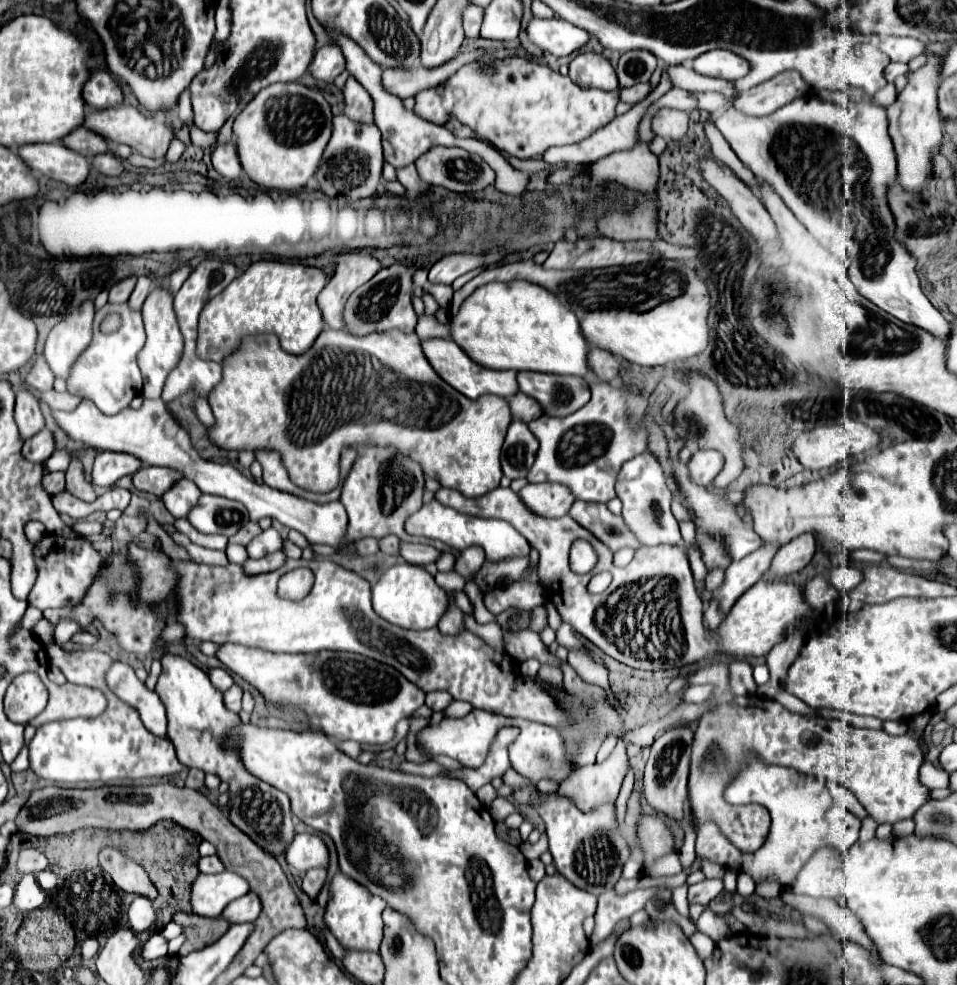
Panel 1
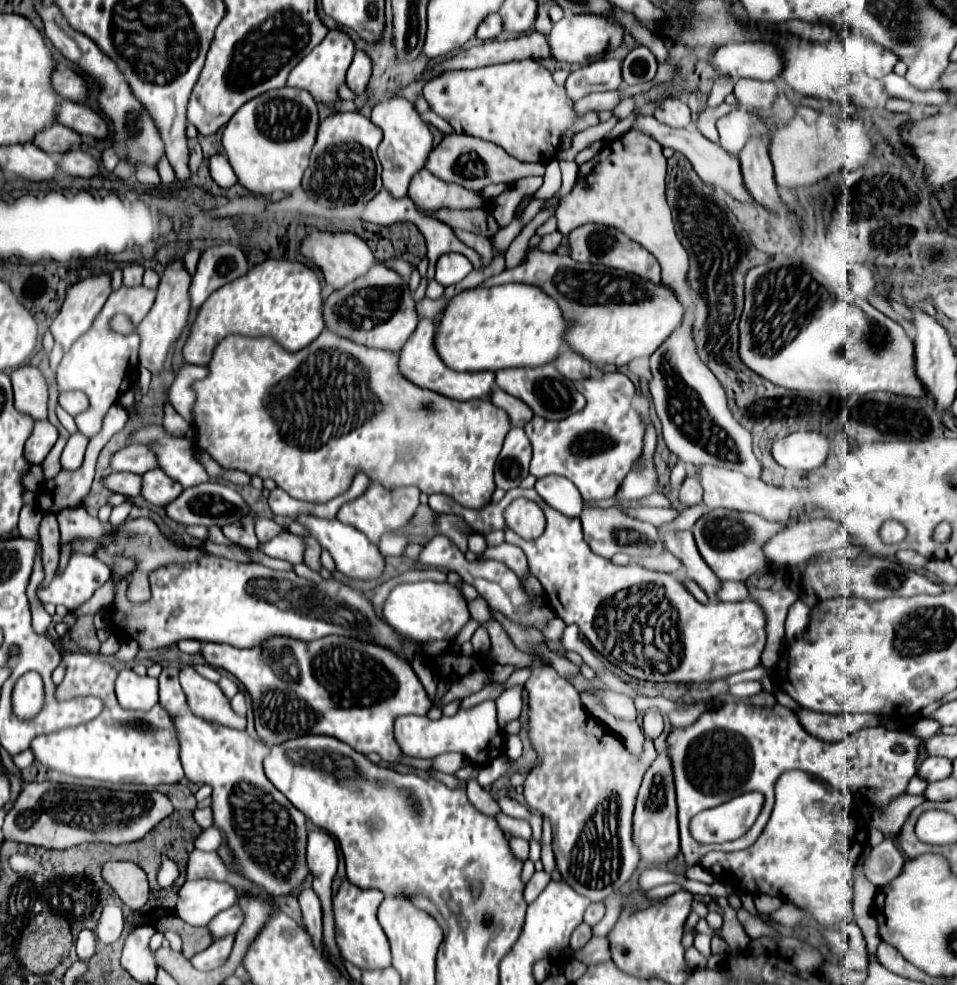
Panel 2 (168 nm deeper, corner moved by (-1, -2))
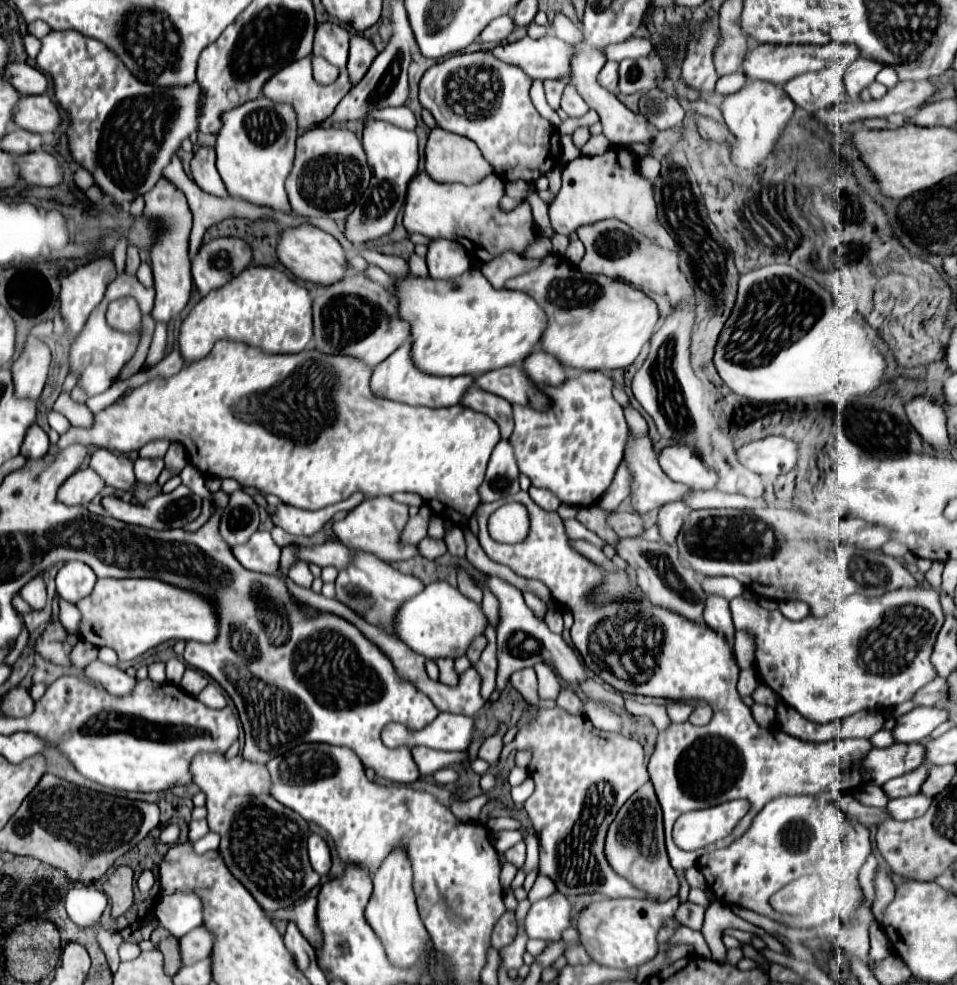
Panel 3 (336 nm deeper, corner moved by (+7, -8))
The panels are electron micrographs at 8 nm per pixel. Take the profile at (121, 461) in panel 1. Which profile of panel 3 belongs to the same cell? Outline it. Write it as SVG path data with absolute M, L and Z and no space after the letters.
M136 459L136 479L140 483L154 483L160 475L160 471L164 469L164 461L162 459Z

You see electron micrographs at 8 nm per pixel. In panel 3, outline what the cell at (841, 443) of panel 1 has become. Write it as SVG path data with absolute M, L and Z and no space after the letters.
M766 437L738 449L740 461L758 475L778 477L798 463L798 445L786 437Z

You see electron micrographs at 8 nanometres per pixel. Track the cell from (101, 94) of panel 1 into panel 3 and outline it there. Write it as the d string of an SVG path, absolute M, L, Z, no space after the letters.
M26 63L8 65L6 77L24 95L44 95L48 91L48 79L44 73Z

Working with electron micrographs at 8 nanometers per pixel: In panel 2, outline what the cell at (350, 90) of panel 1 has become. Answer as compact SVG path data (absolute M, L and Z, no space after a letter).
M358 49L356 55L354 55L354 61L352 61L350 69L348 69L346 83L356 95L362 95L368 81L370 81L370 75L372 75L372 61L364 51Z

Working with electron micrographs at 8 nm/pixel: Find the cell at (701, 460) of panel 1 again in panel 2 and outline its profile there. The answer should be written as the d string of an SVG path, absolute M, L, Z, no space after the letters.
M686 477L686 481L684 481L682 487L680 487L678 499L680 499L680 503L686 505L686 507L694 507L694 505L702 503L702 487L700 487L698 479Z

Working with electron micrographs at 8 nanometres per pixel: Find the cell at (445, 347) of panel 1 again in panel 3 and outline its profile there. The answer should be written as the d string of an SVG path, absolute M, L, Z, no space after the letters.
M406 341L400 349L396 349L386 361L382 361L370 379L370 387L378 397L408 403L408 405L424 405L424 407L452 407L458 405L468 387L474 385L472 375L460 375L460 377L438 377L428 375L424 371L418 371L418 367L412 361L412 343Z

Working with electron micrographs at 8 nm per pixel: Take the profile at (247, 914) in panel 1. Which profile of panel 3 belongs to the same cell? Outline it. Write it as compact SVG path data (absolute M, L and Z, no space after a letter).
M204 925L186 933L180 939L180 953L184 965L192 965L200 959L210 957L212 949L214 949L214 933L210 933L210 929L206 929Z

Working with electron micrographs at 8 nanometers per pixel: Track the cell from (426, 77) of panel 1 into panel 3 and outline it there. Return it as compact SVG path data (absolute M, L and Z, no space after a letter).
M546 35L542 39L524 37L516 43L496 45L492 53L504 63L520 67L532 79L544 81L570 75L572 49L554 35Z

